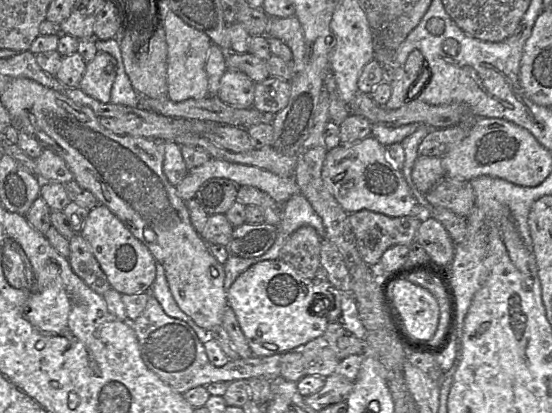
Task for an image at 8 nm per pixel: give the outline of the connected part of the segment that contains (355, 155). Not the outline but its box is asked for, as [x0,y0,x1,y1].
[322,136,423,217]

